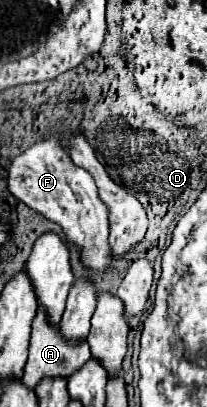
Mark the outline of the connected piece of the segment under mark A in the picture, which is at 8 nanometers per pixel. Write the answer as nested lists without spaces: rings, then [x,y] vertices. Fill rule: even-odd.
[[[39,305],[31,327],[33,327],[33,331],[31,331],[31,343],[29,343],[29,359],[27,359],[27,365],[23,369],[23,379],[31,389],[35,389],[39,379],[49,377],[49,375],[69,377],[71,373],[75,373],[91,357],[87,341],[85,339],[69,341],[67,337],[63,337],[59,325],[57,327],[51,325],[51,321],[47,317],[47,311],[43,311],[43,305]]]

